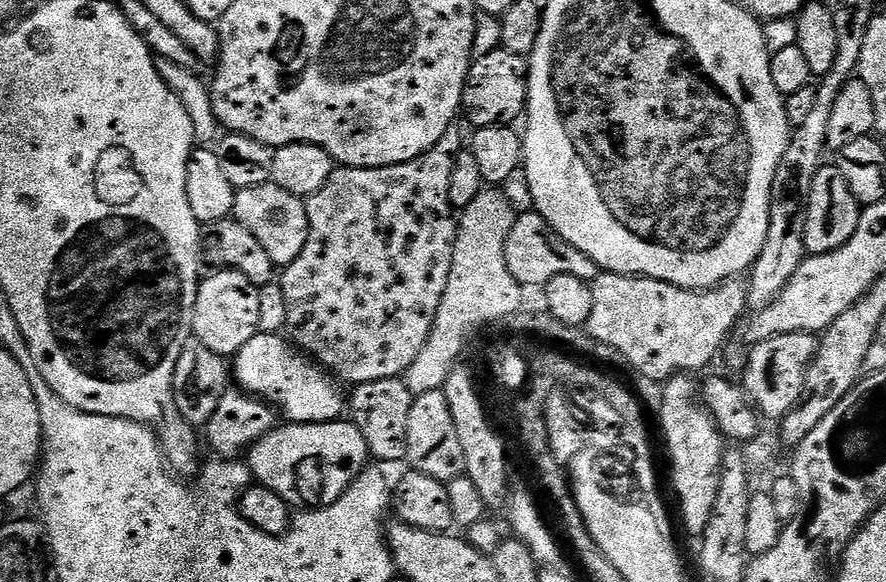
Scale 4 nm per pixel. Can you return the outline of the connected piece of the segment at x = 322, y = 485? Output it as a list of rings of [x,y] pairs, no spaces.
[[[344,418],[321,424],[281,423],[246,453],[255,483],[265,484],[296,510],[325,508],[338,502],[369,460],[366,438]]]

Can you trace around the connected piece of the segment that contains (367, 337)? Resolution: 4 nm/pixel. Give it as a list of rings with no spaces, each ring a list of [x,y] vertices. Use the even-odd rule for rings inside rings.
[[[456,126],[449,128],[429,152],[410,162],[385,168],[337,167],[336,171],[330,174],[330,182],[326,182],[326,186],[322,186],[318,194],[307,197],[310,234],[306,238],[306,246],[302,254],[298,254],[298,258],[294,258],[294,262],[290,262],[288,267],[283,269],[278,280],[282,286],[282,294],[286,294],[286,332],[295,347],[345,385],[355,386],[366,382],[378,382],[378,378],[403,377],[414,362],[414,358],[422,354],[422,346],[426,346],[426,338],[432,333],[434,318],[442,302],[442,294],[446,294],[446,282],[450,278],[456,245],[458,220],[450,202],[450,174],[454,171],[456,155],[466,144],[466,136],[463,136],[458,128]]]

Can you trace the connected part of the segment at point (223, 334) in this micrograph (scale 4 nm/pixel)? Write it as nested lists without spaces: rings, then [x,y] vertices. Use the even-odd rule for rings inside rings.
[[[213,271],[200,282],[194,302],[192,330],[202,346],[210,346],[214,354],[225,358],[235,357],[237,352],[260,331],[258,326],[258,298],[260,290],[250,278],[237,272]],[[212,275],[212,276],[208,276]]]

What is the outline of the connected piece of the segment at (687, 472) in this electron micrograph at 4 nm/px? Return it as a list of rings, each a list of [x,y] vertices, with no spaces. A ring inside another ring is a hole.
[[[681,374],[663,385],[660,428],[664,431],[665,442],[668,443],[668,456],[672,459],[672,484],[676,487],[677,498],[680,499],[684,524],[690,531],[703,534],[708,531],[708,523],[718,502],[726,440],[702,399],[701,385],[692,380],[695,379],[691,375]]]

